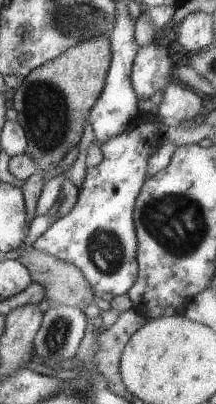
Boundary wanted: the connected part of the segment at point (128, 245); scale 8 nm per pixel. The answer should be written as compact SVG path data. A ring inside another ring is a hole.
M136 114L121 131L102 141L99 146L103 154L102 160L98 165L85 170L82 184L76 194L76 202L70 208L70 212L54 221L29 248L44 252L46 255L50 254L52 258L58 258L74 266L88 281L94 294L106 294L106 292L112 295L124 294L137 277L137 238L133 221L133 206L136 195L147 177L148 159L161 143L161 134L157 132L155 120L141 114Z

